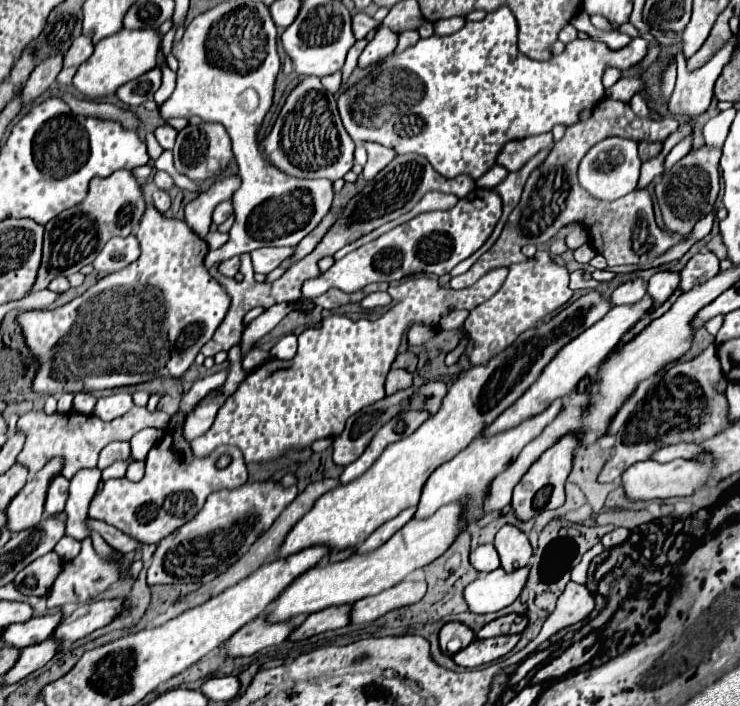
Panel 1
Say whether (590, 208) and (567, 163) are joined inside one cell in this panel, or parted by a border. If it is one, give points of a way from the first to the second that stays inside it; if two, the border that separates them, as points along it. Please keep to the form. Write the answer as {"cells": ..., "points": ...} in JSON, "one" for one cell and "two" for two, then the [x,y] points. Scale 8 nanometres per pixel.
{"cells":"one","points":[[584,201]]}

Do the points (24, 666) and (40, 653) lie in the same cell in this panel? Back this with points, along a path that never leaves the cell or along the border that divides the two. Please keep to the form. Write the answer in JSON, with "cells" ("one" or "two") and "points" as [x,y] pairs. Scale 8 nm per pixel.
{"cells":"one","points":[[27,657]]}

